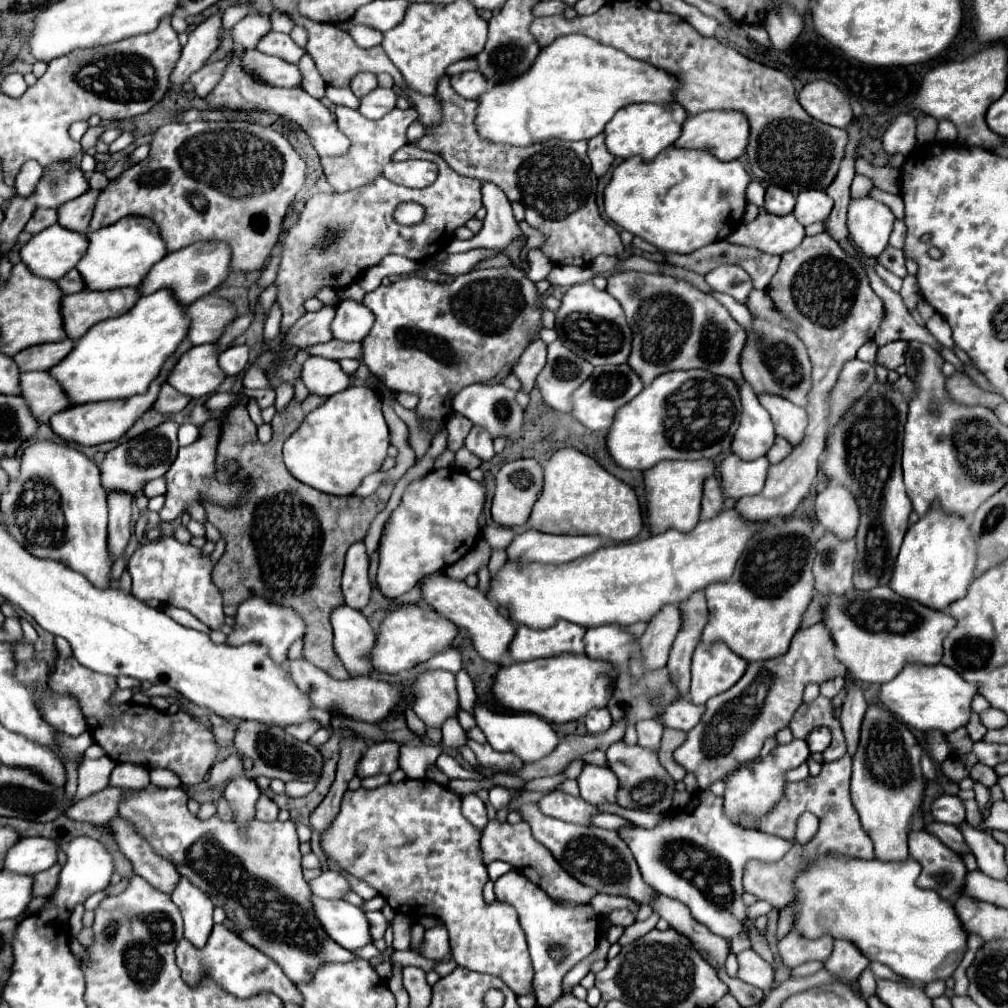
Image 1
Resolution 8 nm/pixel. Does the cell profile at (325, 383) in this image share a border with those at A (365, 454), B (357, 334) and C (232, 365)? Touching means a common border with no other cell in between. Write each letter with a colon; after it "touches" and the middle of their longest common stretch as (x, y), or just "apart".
A: touches (338, 392)
B: apart
C: apart

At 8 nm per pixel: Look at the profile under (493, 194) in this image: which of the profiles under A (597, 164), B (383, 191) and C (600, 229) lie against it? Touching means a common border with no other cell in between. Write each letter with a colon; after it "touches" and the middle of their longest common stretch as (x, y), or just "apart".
A: apart
B: touches (481, 194)
C: touches (498, 187)

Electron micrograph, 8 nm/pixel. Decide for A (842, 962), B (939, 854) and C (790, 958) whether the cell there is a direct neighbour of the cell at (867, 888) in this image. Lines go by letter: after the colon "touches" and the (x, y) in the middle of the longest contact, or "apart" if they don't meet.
A: touches (855, 945)
B: touches (925, 887)
C: touches (812, 938)

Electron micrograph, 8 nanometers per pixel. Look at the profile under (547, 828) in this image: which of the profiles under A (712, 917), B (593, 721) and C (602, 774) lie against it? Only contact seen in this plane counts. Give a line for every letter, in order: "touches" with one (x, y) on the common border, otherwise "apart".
A: touches (635, 860)
B: apart
C: apart

